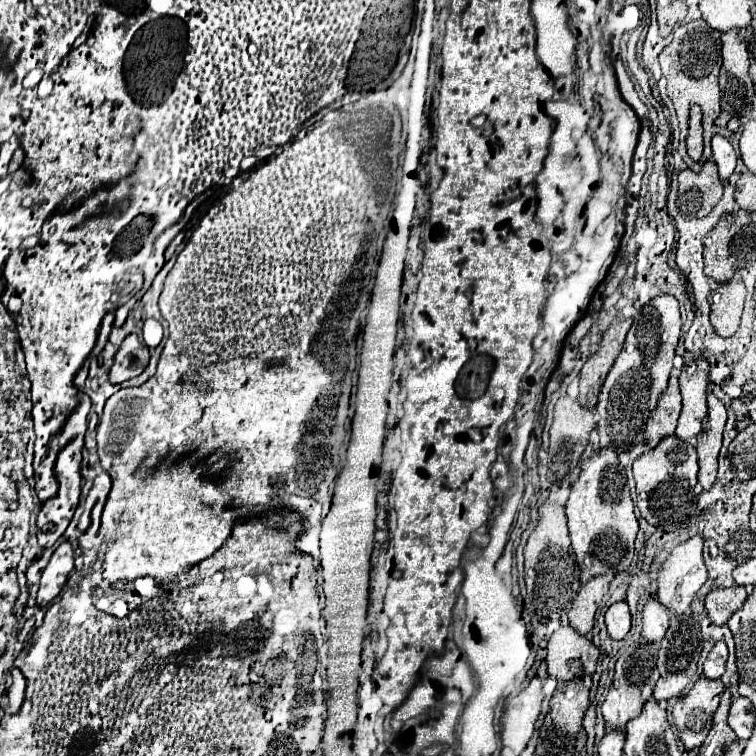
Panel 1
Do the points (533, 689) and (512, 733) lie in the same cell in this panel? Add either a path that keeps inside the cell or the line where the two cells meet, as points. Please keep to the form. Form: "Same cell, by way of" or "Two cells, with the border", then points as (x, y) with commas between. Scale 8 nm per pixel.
Same cell, by way of (524, 711)

